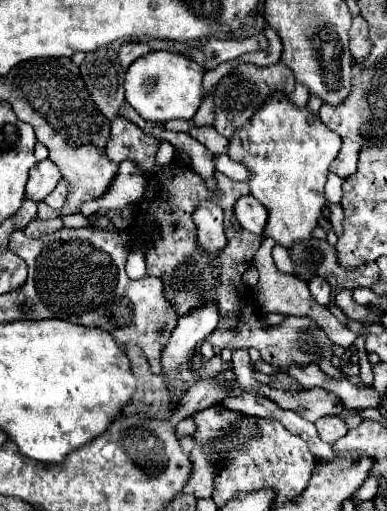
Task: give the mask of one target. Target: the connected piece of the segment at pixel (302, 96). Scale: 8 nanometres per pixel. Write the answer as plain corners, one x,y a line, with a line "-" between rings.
296,83
296,89
294,89
294,93
290,95
290,101
292,101
292,103
296,103
298,107
304,107
304,105
308,103
308,97
310,97
308,89
302,89
302,85
300,85
300,83

